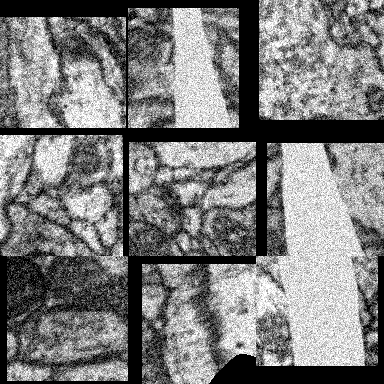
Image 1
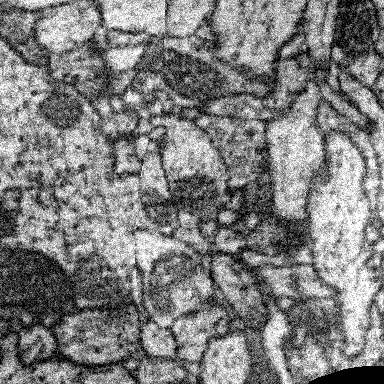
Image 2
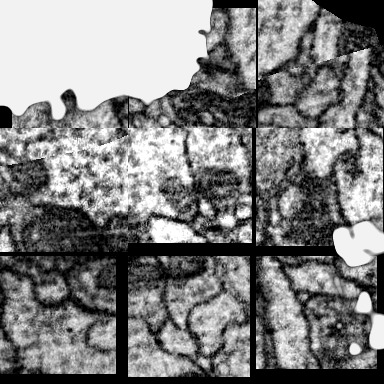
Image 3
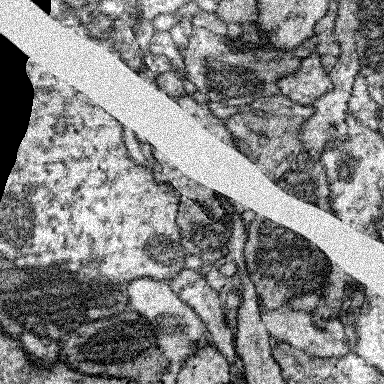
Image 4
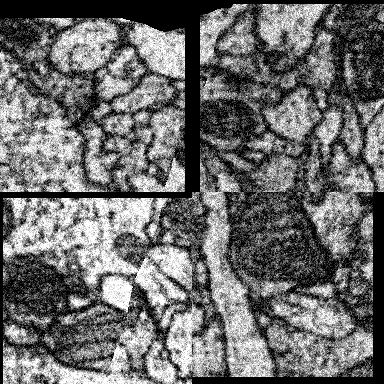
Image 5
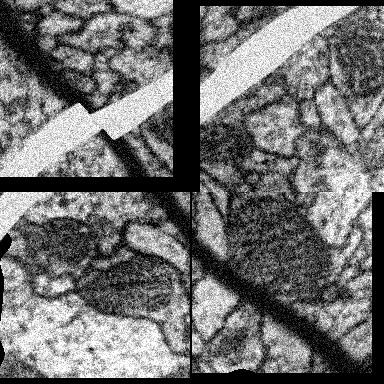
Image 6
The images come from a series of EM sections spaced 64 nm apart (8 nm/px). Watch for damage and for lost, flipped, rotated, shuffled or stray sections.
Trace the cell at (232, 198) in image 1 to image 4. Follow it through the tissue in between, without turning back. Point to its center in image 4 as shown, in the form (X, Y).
(242, 7)

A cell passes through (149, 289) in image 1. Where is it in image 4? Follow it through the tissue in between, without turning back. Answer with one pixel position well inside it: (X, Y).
(300, 331)

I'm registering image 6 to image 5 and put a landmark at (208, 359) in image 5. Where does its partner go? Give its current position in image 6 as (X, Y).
(246, 338)

